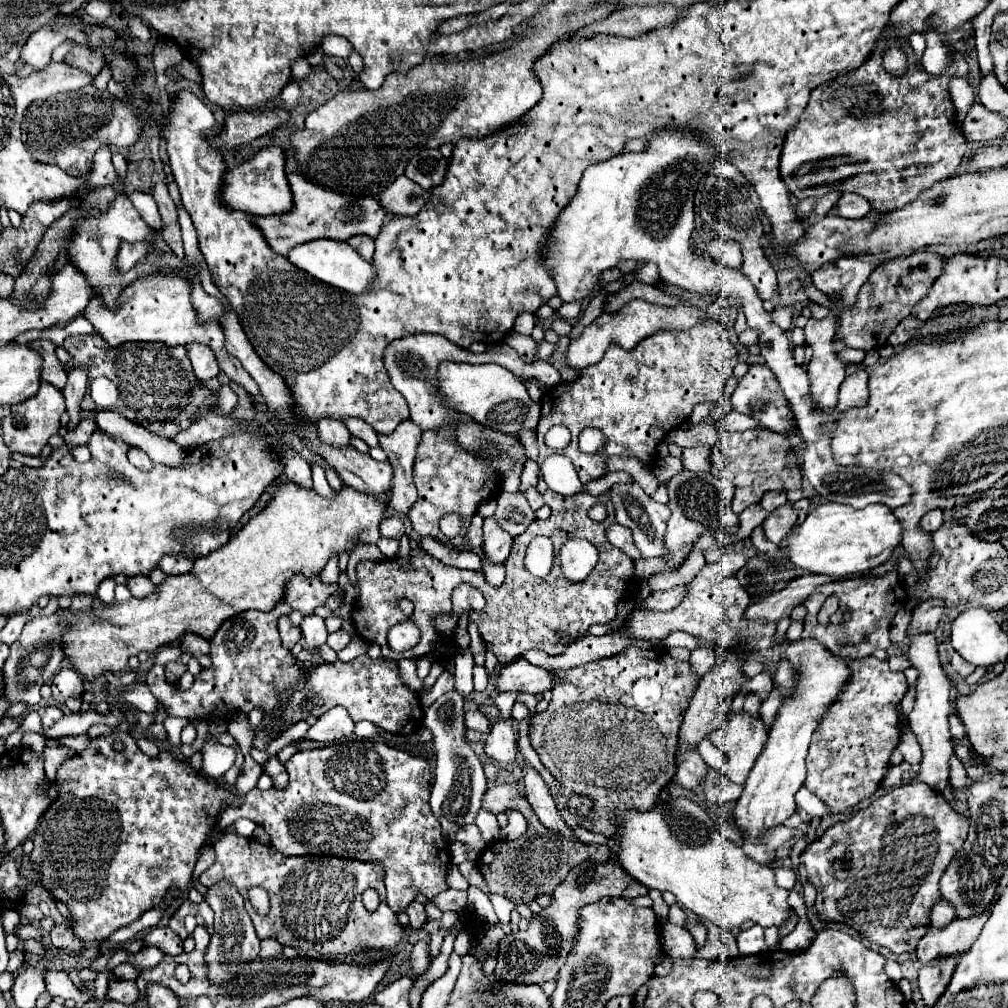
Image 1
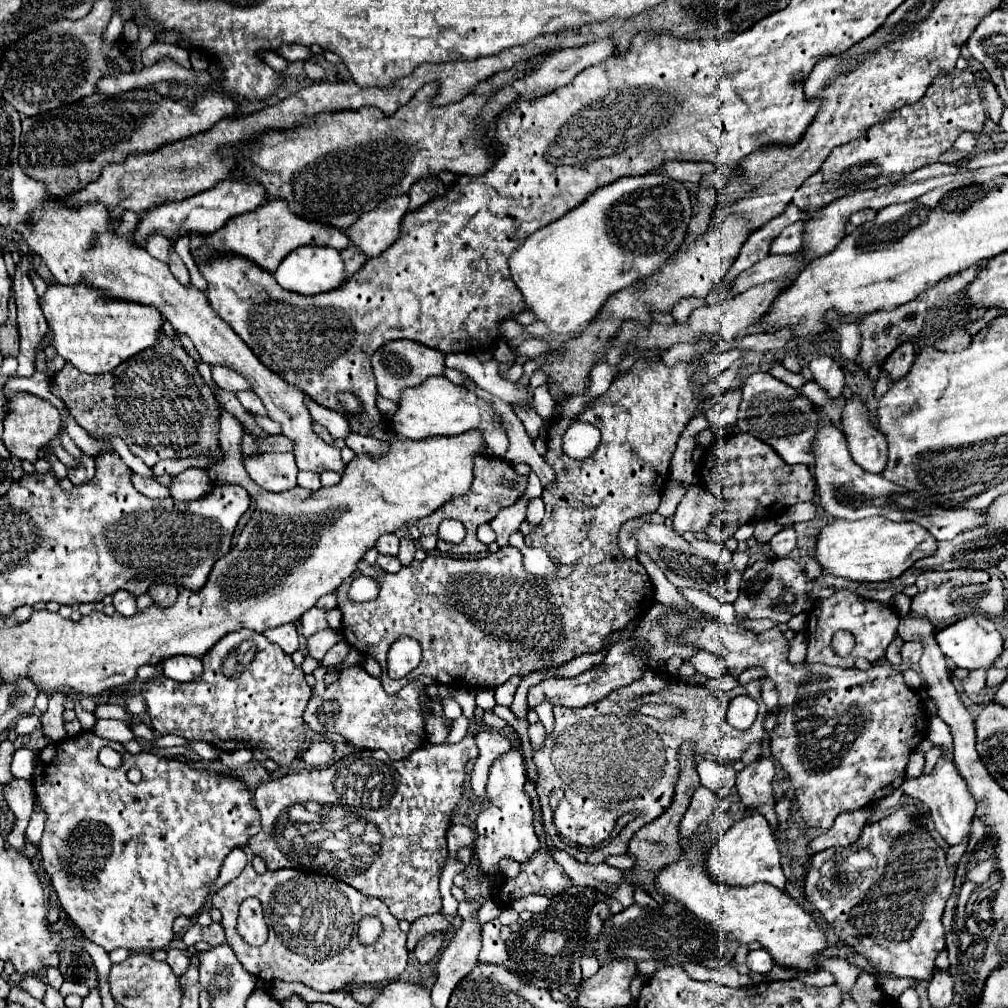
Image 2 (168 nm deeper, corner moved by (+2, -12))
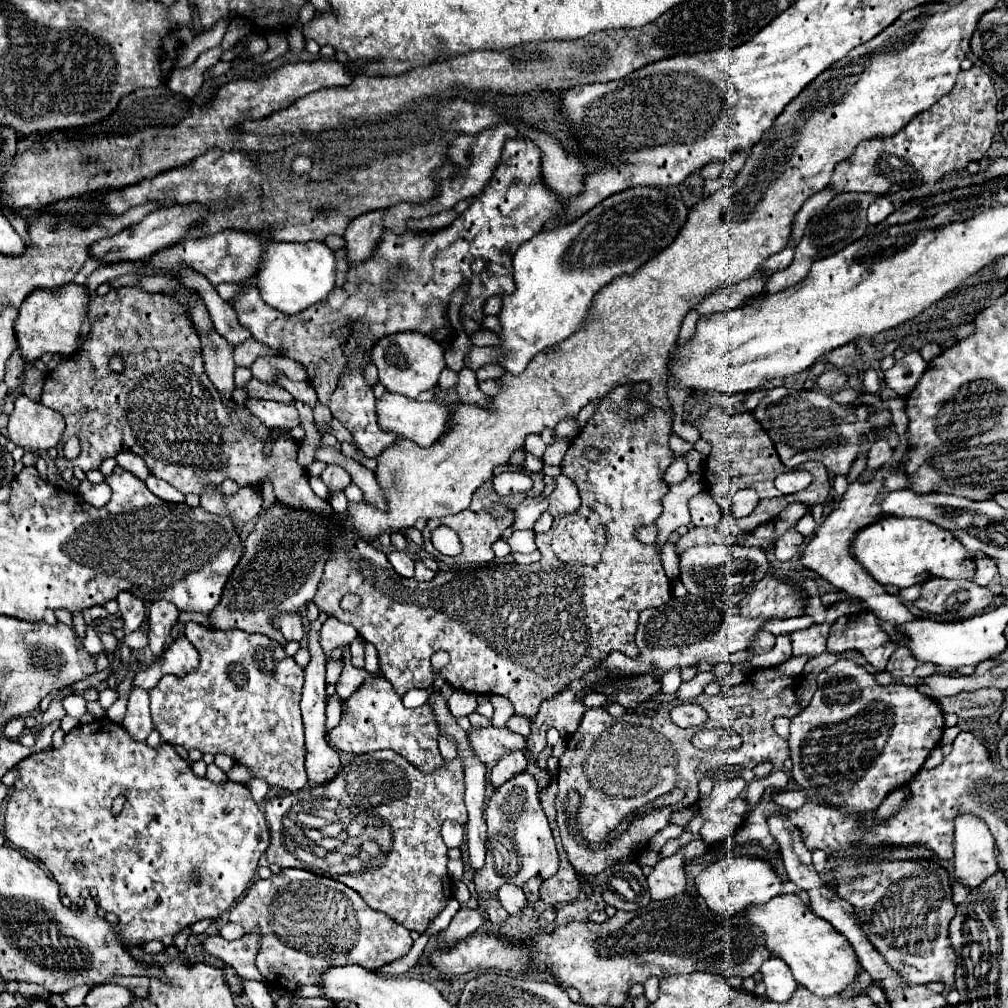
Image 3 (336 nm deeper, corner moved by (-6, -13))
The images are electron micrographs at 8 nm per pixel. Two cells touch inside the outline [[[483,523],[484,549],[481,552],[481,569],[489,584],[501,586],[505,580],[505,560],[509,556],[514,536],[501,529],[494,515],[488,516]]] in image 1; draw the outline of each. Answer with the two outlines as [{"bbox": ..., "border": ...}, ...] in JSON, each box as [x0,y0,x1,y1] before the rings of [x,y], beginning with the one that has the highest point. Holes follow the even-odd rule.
[{"bbox":[482,515,514,563],"border":[[[494,515],[484,520],[482,547],[486,561],[504,563],[509,556],[514,536],[501,529]]]},{"bbox":[481,551,506,587],"border":[[[484,551],[481,552],[481,569],[489,584],[495,587],[501,586],[505,580],[506,568],[504,563],[493,563],[486,561]]]}]

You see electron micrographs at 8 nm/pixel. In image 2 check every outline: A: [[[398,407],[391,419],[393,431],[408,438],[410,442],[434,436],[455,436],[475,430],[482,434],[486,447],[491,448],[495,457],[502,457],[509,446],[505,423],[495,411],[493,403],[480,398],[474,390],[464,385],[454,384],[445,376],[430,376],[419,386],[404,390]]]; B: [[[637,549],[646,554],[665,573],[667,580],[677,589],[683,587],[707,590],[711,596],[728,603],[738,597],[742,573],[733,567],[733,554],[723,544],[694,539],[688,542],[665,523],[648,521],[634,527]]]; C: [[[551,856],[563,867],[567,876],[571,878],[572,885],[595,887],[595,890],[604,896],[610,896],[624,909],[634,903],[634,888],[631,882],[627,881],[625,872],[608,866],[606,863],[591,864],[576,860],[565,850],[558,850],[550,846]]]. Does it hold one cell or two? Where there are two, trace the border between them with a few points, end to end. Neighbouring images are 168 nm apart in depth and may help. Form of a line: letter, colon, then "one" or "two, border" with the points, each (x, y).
A: one
B: one
C: one

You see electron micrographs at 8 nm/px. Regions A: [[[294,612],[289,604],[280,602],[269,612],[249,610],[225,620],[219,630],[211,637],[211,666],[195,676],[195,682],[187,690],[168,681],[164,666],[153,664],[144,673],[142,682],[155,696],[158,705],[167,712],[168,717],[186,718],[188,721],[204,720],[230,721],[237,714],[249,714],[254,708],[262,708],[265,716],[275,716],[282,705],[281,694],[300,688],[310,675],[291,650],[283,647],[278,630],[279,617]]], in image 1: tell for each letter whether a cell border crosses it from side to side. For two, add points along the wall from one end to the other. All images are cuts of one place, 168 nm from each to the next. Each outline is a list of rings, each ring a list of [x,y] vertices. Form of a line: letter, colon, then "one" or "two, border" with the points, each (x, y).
A: one

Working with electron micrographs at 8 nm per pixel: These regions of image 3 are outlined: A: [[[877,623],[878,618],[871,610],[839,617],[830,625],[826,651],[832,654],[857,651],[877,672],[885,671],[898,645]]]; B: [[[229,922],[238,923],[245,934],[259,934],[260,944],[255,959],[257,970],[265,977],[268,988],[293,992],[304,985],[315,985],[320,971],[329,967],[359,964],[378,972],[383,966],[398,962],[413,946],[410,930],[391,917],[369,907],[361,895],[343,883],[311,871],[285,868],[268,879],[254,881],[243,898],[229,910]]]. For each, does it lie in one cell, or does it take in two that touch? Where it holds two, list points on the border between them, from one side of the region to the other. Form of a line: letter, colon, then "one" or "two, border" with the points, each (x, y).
A: one
B: one

